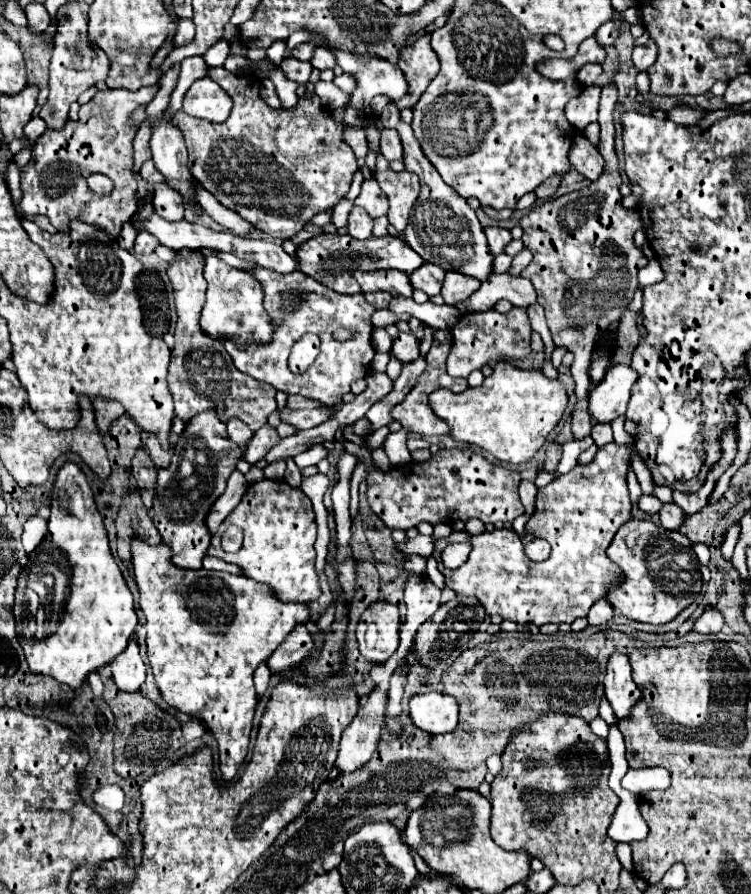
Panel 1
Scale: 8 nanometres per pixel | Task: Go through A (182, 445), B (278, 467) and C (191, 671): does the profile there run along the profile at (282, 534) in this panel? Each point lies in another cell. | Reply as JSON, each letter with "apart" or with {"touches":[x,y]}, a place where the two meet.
{"A":{"touches":[209,544]},"B":{"touches":[274,480]},"C":{"touches":[272,590]}}

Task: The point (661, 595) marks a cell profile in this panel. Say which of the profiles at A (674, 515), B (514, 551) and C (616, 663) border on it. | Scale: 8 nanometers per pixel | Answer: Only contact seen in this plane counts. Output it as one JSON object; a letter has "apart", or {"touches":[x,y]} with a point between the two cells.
{"A":{"touches":[668,528]},"B":{"touches":[612,560]},"C":"apart"}

